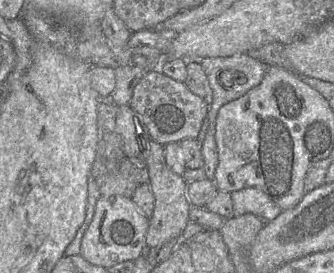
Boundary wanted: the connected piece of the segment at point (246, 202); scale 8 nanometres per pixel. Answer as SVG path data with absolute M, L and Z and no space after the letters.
M244 188L230 193L230 196L233 202L233 216L252 213L265 224L283 211L268 194L259 188Z

